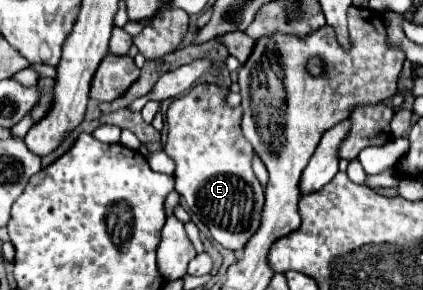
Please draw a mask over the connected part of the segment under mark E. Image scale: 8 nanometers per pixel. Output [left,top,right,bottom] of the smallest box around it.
[165,84,263,250]

